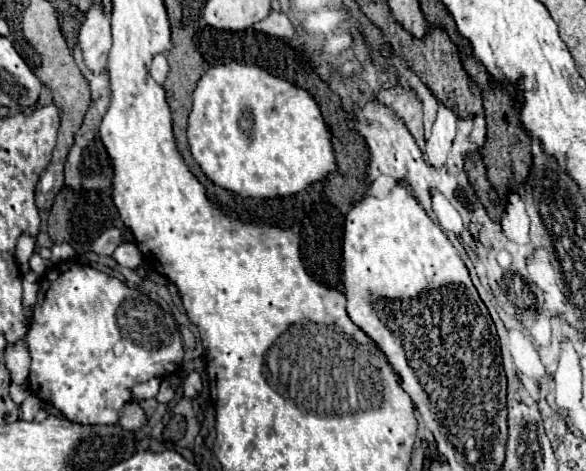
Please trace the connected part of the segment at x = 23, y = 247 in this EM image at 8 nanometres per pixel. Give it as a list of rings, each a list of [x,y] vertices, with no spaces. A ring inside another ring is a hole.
[[[22,234],[22,236],[18,238],[18,244],[16,244],[16,262],[18,262],[18,266],[20,266],[22,272],[28,272],[28,270],[30,270],[28,260],[30,260],[34,248],[36,248],[36,238],[34,238],[34,236]]]

